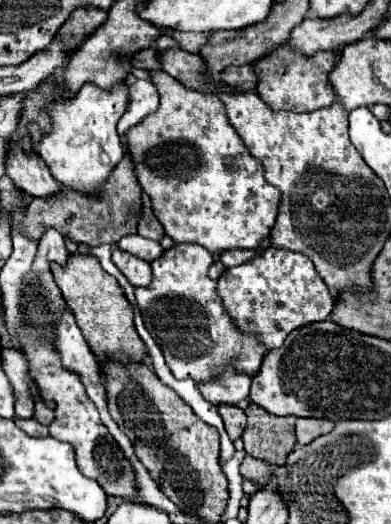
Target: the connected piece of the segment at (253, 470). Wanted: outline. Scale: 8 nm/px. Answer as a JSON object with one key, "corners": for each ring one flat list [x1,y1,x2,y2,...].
{"corners":[[246,456,240,464,240,474,254,482,256,486,266,486,270,482,270,468,264,460,258,460,258,458,252,458,252,456]]}

